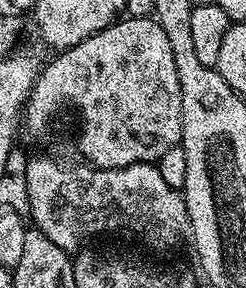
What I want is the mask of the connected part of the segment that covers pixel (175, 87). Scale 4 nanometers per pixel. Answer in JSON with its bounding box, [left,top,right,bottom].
[21,16,183,170]

